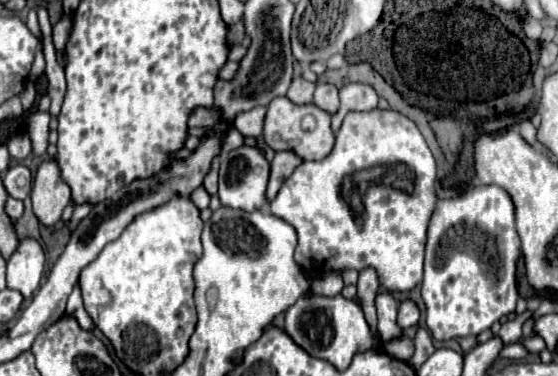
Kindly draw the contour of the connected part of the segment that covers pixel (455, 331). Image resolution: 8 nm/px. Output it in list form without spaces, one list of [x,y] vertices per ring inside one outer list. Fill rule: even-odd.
[[[479,185],[463,197],[437,201],[427,233],[425,273],[421,297],[427,309],[427,329],[437,341],[449,341],[487,331],[503,315],[515,311],[519,293],[515,285],[515,265],[521,255],[521,241],[515,231],[515,205],[511,195],[497,185]]]

